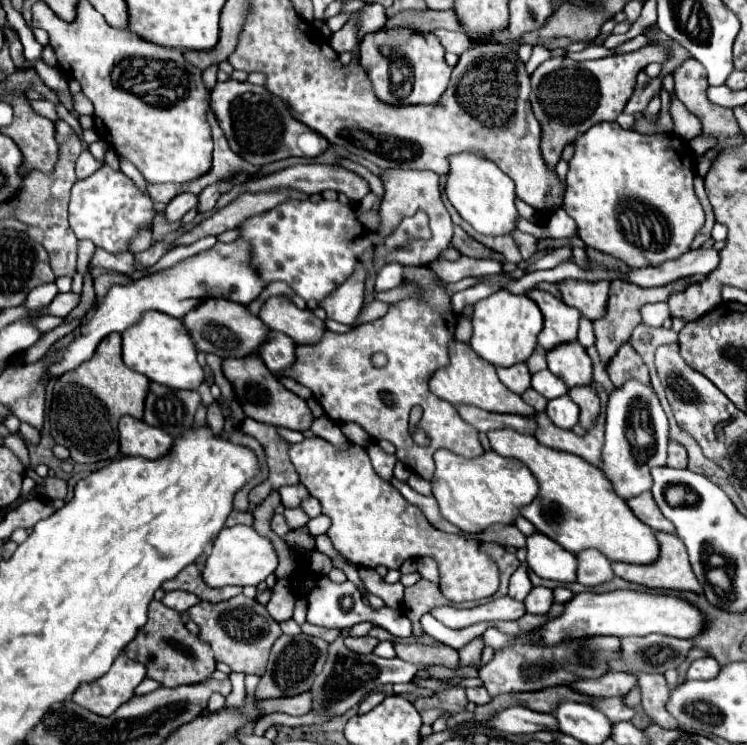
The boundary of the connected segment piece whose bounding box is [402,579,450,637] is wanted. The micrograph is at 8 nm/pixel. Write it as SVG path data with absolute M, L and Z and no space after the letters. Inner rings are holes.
M420 579L416 585L406 587L402 611L412 621L412 633L416 637L422 637L424 635L424 631L420 627L420 617L424 613L430 613L434 607L442 607L442 605L450 605L450 601L430 581Z

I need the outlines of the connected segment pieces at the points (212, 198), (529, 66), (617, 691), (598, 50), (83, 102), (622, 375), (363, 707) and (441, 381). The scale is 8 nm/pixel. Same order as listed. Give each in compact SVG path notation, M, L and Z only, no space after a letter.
M210 185L210 187L206 187L206 189L204 189L204 191L198 195L198 205L196 205L198 213L212 211L212 209L216 207L216 201L218 201L218 197L220 197L220 193L218 193L216 185Z
M534 47L532 57L530 57L528 63L526 63L526 71L528 71L528 75L532 75L534 69L536 69L542 61L546 61L546 59L550 59L550 51L548 51L546 47Z
M606 673L604 677L600 677L598 681L576 681L574 685L570 685L572 689L586 693L590 697L624 697L630 693L630 689L634 689L638 685L638 679L634 673Z
M597 45L590 46L587 49L580 52L570 53L568 57L570 57L570 59L576 59L576 61L584 61L612 56L614 54L615 53L612 49L607 49L603 46Z
M76 93L74 95L74 109L78 115L94 115L94 107L90 105L90 101L82 95L82 93Z
M630 343L622 345L622 349L618 351L618 355L614 357L614 361L610 361L608 365L608 375L614 383L614 387L622 387L628 379L638 379L644 385L650 385L650 375L648 375L648 367L642 363L640 355L630 347Z
M384 691L370 693L370 695L368 695L368 697L366 697L366 699L360 703L360 709L358 709L358 713L362 713L362 715L364 715L364 713L368 713L368 711L370 711L372 707L376 707L376 705L378 705L378 703L380 703L384 697L386 697L386 693L384 693Z
M452 339L448 345L448 353L450 353L448 365L434 371L428 381L430 391L434 395L438 395L440 399L444 399L452 405L466 403L466 405L476 405L480 409L494 411L494 413L516 413L516 415L534 415L536 413L534 409L530 409L530 405L526 405L522 401L520 395L510 393L510 389L506 389L506 385L502 385L502 381L496 375L494 365L490 365L488 361L482 361L482 357L478 357L474 353L474 349L470 349L468 343Z

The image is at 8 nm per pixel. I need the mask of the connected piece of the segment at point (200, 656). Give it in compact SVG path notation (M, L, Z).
M160 601L150 603L148 623L138 631L138 637L130 641L130 645L126 645L124 655L132 661L142 663L146 667L146 677L158 681L164 687L206 681L216 669L210 645L206 645L206 641L202 641L198 635L192 635L180 621L180 615L174 609L162 605Z

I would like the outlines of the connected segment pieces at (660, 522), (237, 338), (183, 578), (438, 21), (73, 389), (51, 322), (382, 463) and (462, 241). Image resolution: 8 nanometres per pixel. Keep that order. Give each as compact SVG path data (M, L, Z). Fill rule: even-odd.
M650 491L634 497L628 501L628 507L632 509L632 513L646 523L648 527L652 527L654 531L666 531L666 533L674 533L674 525L670 525L670 521L666 517L662 517L662 513L658 513L658 505L654 505L654 497Z
M224 299L202 301L198 307L188 311L182 321L200 351L214 353L222 359L246 357L246 355L254 353L268 337L268 327L258 317L254 317L246 307L236 305L234 301L224 301Z
M196 563L188 565L188 567L186 567L182 573L178 573L174 579L166 581L166 583L162 585L162 589L164 589L164 591L176 591L176 589L182 589L182 591L194 593L194 595L198 595L202 601L210 601L210 603L220 603L220 601L232 599L232 597L236 597L238 593L242 593L242 587L210 589L210 587L202 581Z
M398 11L396 15L386 19L386 29L394 27L408 27L408 29L418 29L418 31L434 31L438 27L450 29L450 31L462 31L458 25L456 13L450 11Z
M112 333L106 341L102 341L98 353L94 353L86 365L80 365L80 369L74 373L62 375L54 383L52 405L48 413L52 439L58 445L64 445L70 451L70 459L76 463L98 463L114 459L120 453L118 419L122 415L142 419L148 387L150 381L144 381L142 373L136 373L124 365L120 335Z
M46 315L46 317L42 317L42 319L38 319L38 329L42 329L44 333L48 333L48 331L52 331L54 327L58 327L58 325L62 325L64 323L64 319L62 317L54 317L54 315Z
M370 443L368 447L366 447L366 451L368 451L368 455L370 455L370 461L372 461L372 465L374 465L374 471L382 477L382 479L386 479L386 481L390 481L392 477L394 477L394 465L396 465L396 455L388 455L388 453L384 453L380 447L378 447L378 443Z
M454 227L454 237L450 243L456 251L460 251L466 257L478 257L478 259L496 259L496 261L504 261L504 257L488 247L484 247L482 243L478 243L476 239L468 237L468 233L462 227Z

